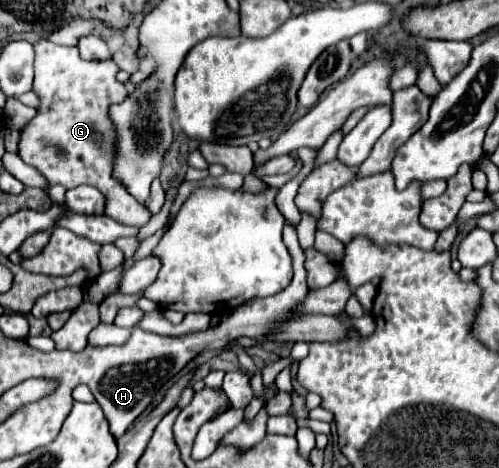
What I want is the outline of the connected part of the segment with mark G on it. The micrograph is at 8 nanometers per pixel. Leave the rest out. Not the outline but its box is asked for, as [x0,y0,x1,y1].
[18,18,150,228]

